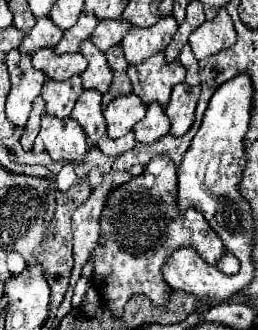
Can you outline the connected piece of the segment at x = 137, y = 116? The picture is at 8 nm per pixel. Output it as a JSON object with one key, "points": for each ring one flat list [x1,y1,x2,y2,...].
{"points":[[124,95,110,101,110,105,104,109,106,125,108,125,108,137,118,139,132,131,132,127,144,119,146,107,140,105,140,99,136,95]]}

